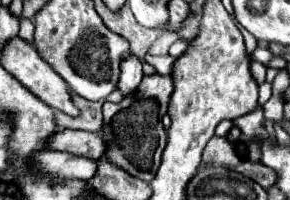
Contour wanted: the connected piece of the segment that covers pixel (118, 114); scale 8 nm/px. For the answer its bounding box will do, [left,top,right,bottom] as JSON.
[98,74,174,182]

